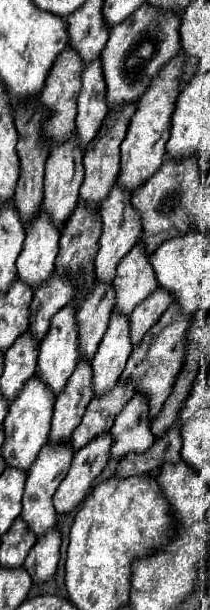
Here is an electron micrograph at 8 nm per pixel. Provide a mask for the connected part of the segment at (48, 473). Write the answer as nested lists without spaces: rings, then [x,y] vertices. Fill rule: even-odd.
[[[49,440],[49,442],[39,450],[39,456],[35,458],[35,462],[31,464],[31,468],[29,468],[29,472],[27,472],[21,518],[29,524],[29,528],[35,532],[35,536],[45,534],[45,532],[47,532],[49,528],[53,528],[55,522],[57,522],[57,512],[55,512],[55,508],[53,508],[53,494],[55,494],[57,486],[61,484],[61,480],[65,478],[65,474],[69,472],[73,454],[75,454],[75,450],[71,448],[71,440],[67,440],[67,444],[63,444],[63,448],[55,448],[55,444],[51,444],[51,440]]]

